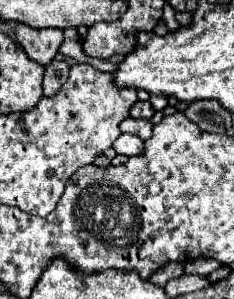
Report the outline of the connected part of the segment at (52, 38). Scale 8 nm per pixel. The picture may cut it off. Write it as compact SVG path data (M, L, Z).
M19 25L17 41L25 49L29 59L41 65L49 65L53 57L59 53L59 47L63 43L63 31L61 29L31 29L31 27Z

